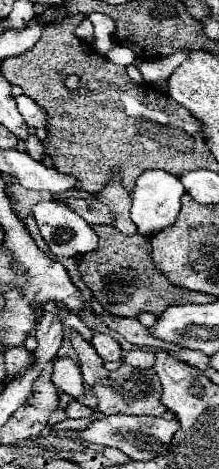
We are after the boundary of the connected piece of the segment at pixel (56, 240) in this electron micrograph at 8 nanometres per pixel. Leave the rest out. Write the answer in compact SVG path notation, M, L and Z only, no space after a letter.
M38 202L32 214L44 242L56 256L82 256L98 246L98 236L90 224L60 202Z

